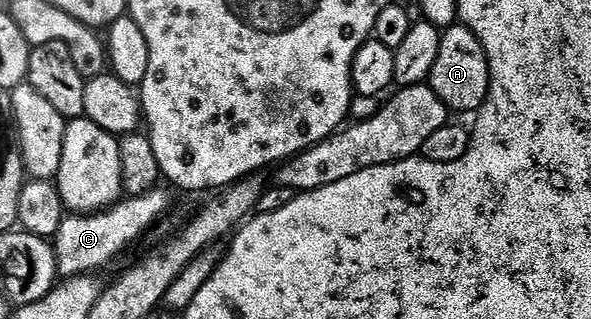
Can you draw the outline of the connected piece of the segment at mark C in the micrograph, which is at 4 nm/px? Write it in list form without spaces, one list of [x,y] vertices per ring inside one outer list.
[[[153,188],[145,194],[125,197],[115,206],[94,214],[69,213],[54,237],[57,275],[88,276],[96,272],[92,270],[110,265],[131,242],[138,241],[167,212],[172,198],[160,189]]]

